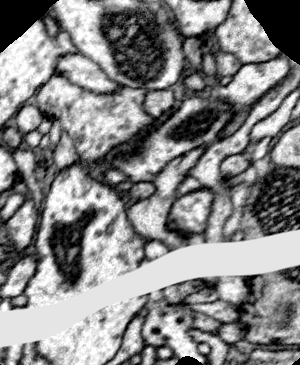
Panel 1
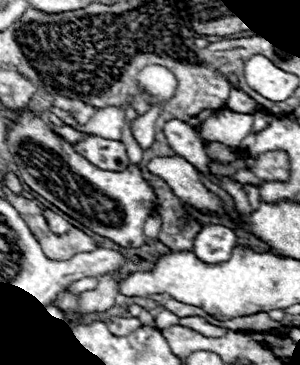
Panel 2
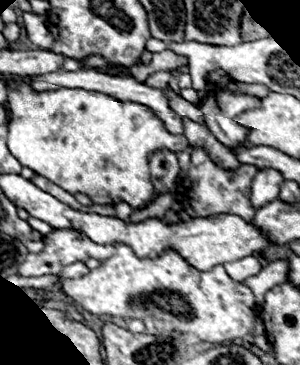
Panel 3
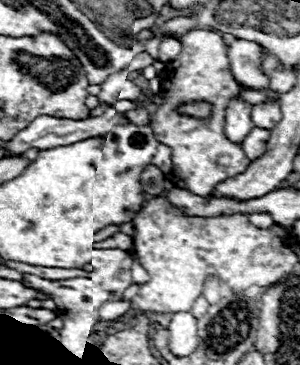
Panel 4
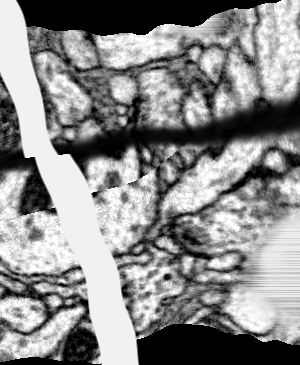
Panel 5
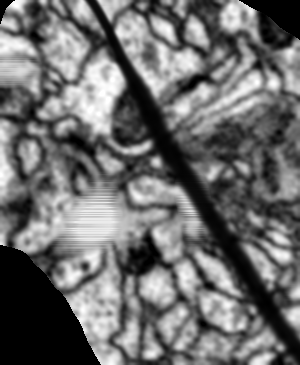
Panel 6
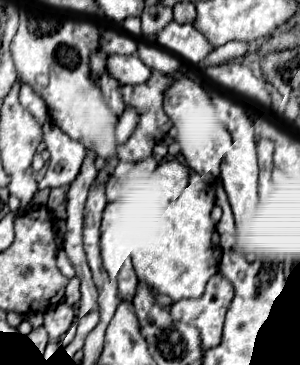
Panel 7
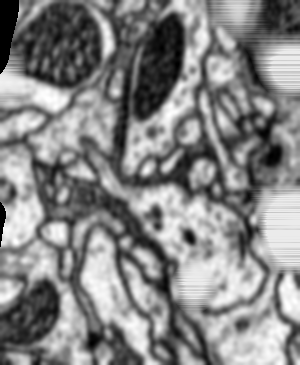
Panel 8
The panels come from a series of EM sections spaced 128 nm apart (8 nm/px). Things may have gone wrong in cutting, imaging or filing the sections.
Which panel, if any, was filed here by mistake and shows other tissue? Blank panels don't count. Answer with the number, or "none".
6

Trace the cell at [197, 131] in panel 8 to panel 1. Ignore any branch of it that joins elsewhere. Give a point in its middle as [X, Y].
[143, 190]

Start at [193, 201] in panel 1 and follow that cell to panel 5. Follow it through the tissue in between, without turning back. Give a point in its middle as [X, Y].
[240, 224]

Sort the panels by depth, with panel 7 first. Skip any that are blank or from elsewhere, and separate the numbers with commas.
7, 3, 4, 5, 1, 8, 2

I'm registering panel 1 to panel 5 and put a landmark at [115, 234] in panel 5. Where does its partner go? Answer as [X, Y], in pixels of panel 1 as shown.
[126, 310]

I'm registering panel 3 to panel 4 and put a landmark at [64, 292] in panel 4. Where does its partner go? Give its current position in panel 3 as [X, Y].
[57, 215]

